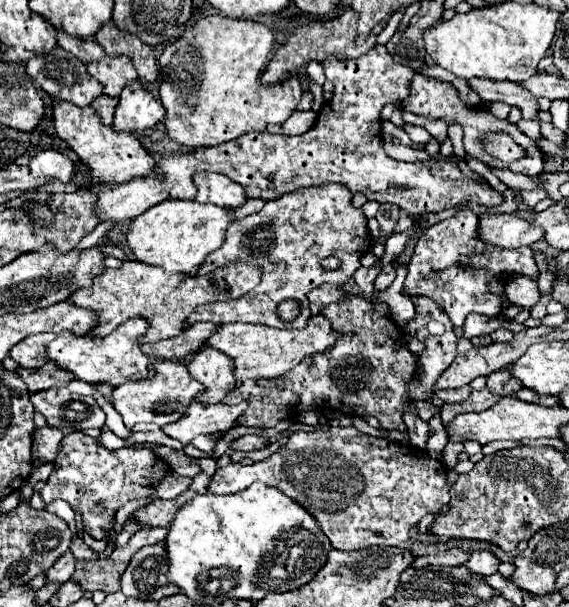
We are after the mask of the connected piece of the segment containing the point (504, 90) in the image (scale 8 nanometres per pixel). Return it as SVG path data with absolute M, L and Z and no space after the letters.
M471 81L473 91L491 103L500 101L513 107L519 107L523 117L535 119L539 113L539 103L531 91L509 81Z

